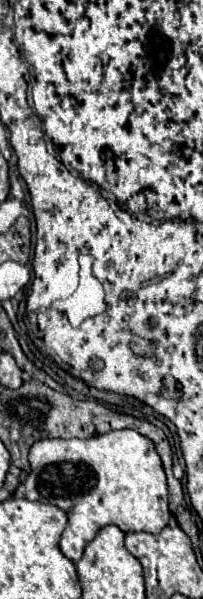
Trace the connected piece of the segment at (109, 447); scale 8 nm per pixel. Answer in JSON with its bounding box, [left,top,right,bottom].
[25,430,171,562]

